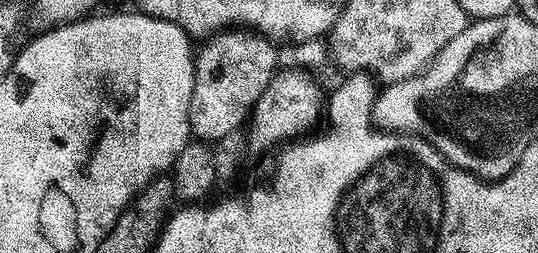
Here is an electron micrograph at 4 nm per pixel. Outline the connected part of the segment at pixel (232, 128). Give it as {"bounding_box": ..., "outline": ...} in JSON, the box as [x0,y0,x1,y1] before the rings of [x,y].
{"bounding_box":[188,30,278,142],"outline":[[[225,30],[205,44],[194,60],[196,73],[188,121],[197,141],[217,142],[245,127],[252,107],[278,70],[277,45],[251,30]]]}

